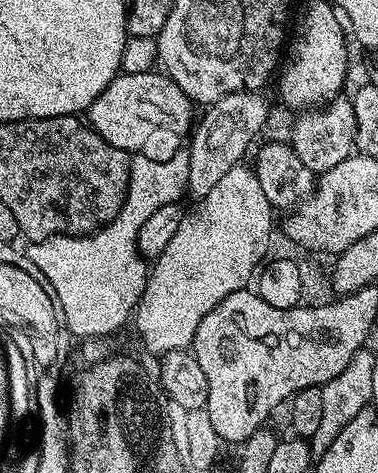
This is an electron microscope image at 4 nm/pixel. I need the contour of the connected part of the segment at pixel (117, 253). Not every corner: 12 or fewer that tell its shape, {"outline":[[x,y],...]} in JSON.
{"outline":[[187,152],[133,156],[104,228],[27,246],[73,338],[129,324],[150,272],[133,237],[187,188]]}

